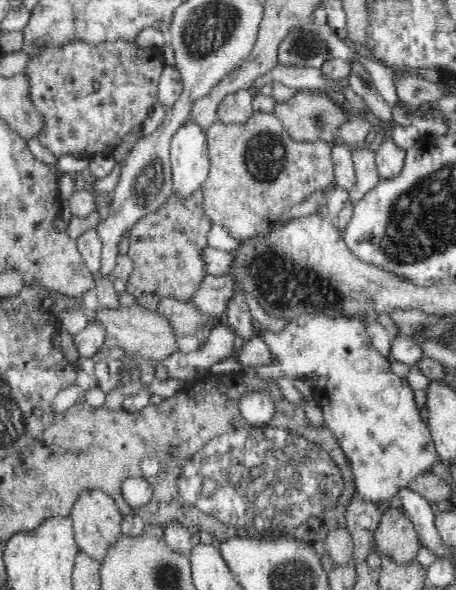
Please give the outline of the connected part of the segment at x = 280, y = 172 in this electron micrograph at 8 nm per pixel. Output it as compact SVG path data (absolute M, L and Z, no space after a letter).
M252 113L250 118L244 123L225 123L220 120L216 120L212 123L206 130L206 142L208 143L209 151L209 175L206 179L206 182L200 188L199 197L202 201L202 204L205 208L205 216L212 219L212 224L214 226L222 225L224 228L228 229L228 232L236 240L245 240L252 238L252 236L262 236L264 230L268 228L272 220L276 220L283 213L287 213L294 204L302 202L304 198L310 196L312 192L316 190L332 190L332 186L335 183L335 174L334 174L334 162L332 161L332 150L333 142L329 141L316 141L316 142L296 142L294 139L290 138L288 131L284 130L280 119L276 117L273 113Z

